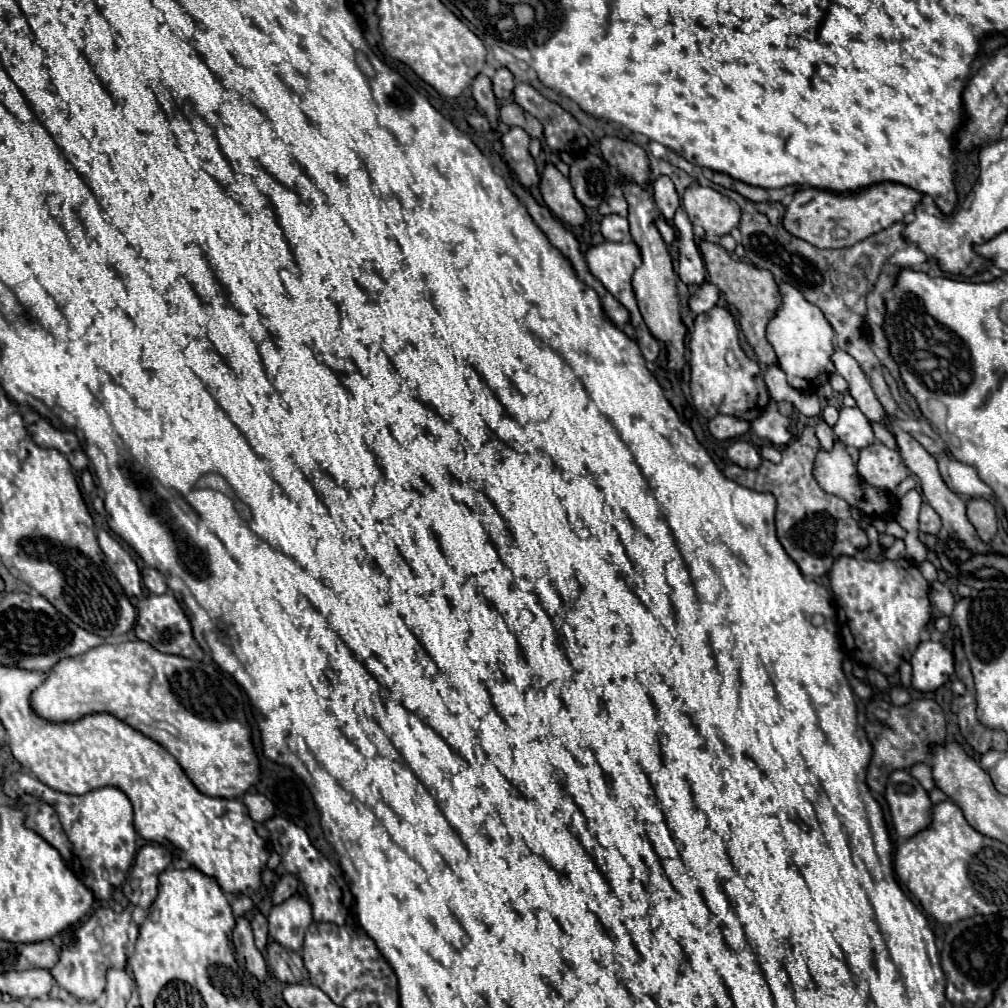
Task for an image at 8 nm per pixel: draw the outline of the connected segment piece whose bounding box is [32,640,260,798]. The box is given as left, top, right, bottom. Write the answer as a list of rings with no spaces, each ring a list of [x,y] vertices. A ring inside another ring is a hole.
[[[140,640],[102,644],[80,658],[60,660],[50,670],[46,682],[34,690],[32,708],[38,716],[52,722],[78,720],[90,712],[108,712],[164,746],[178,760],[194,786],[208,796],[242,798],[260,780],[260,762],[252,744],[244,694],[234,680],[214,664],[162,654]]]

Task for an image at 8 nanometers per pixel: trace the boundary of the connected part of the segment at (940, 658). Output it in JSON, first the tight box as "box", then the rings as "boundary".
{"box":[910,642,954,692],"boundary":[[[920,642],[910,658],[912,686],[922,692],[940,688],[954,672],[954,656],[942,642]]]}

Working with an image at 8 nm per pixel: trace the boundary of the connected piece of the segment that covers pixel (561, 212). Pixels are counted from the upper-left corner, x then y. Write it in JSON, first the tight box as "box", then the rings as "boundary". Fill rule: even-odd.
{"box":[540,164,586,226],"boundary":[[[546,164],[540,176],[540,194],[550,212],[566,226],[580,226],[586,220],[582,204],[578,204],[566,176],[554,164]]]}

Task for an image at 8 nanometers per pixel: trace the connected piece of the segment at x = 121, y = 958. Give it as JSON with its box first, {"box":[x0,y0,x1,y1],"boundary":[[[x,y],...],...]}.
{"box":[50,904,139,1002],"boundary":[[[129,904],[124,912],[116,914],[111,908],[98,908],[82,926],[62,932],[60,960],[50,970],[58,986],[68,990],[78,1000],[94,1002],[104,992],[104,976],[108,968],[124,968],[127,961],[126,946],[134,946],[139,926],[132,919],[134,906]]]}

